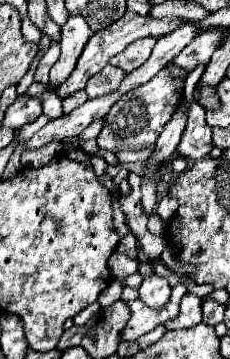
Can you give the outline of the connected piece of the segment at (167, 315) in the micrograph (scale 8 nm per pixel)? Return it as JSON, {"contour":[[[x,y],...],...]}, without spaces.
{"contour":[[[176,284],[172,288],[168,304],[164,304],[162,308],[150,308],[140,298],[126,302],[130,308],[130,320],[124,328],[124,340],[138,340],[142,334],[154,330],[156,326],[174,320],[178,316],[180,300],[186,292],[188,292],[186,284]]]}

